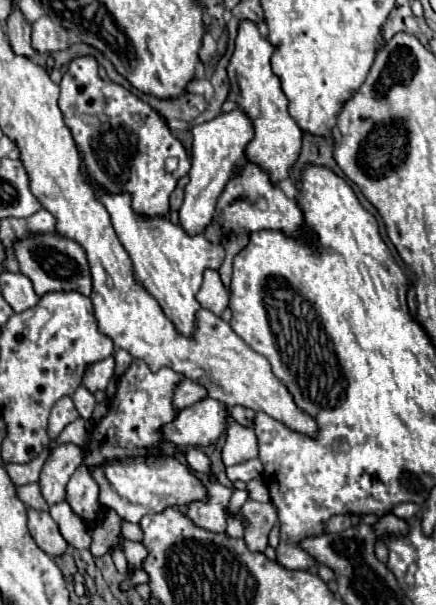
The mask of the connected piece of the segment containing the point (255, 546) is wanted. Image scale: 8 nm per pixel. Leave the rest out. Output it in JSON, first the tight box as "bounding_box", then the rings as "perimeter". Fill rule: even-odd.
{"bounding_box":[243,499,279,553],"perimeter":[[[249,499],[243,505],[243,515],[247,515],[247,521],[249,521],[249,527],[245,529],[247,547],[253,553],[265,551],[267,549],[267,535],[269,535],[271,527],[275,527],[279,523],[275,505],[273,503],[257,503],[257,501]]]}

